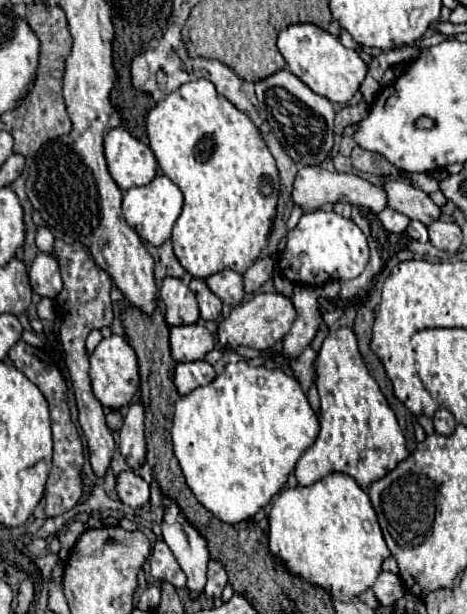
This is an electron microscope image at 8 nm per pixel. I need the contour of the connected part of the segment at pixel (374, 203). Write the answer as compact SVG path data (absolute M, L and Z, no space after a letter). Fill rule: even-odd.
M301 167L299 175L295 179L293 189L293 201L303 207L303 211L319 209L323 203L351 203L365 209L371 209L373 213L381 213L387 207L387 193L381 185L373 185L367 179L361 179L353 173L329 173L321 167ZM385 201L385 207L383 207Z

